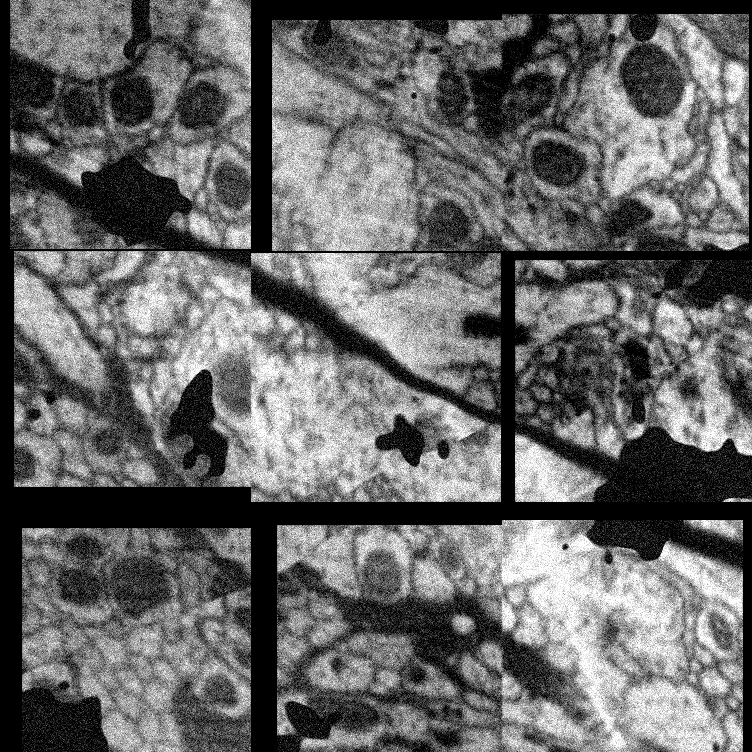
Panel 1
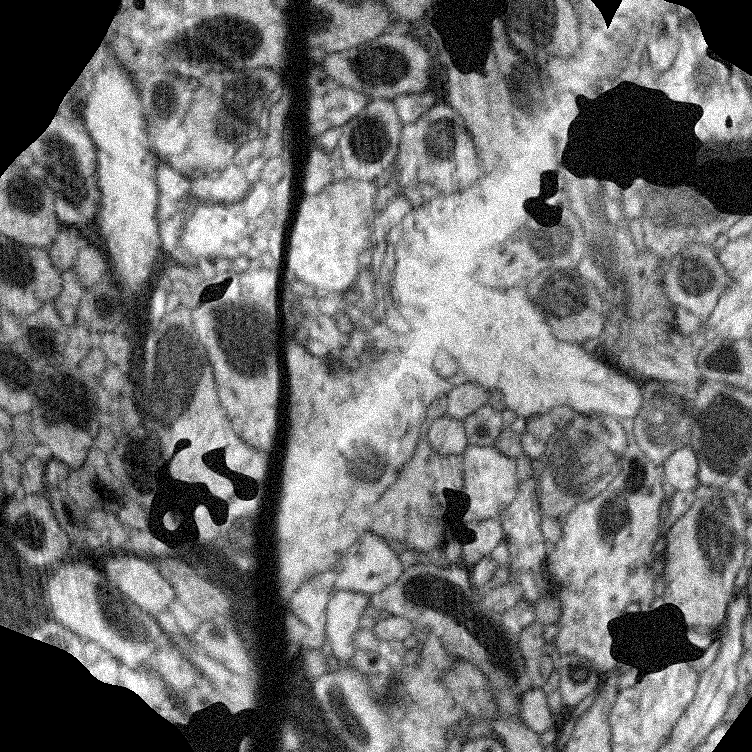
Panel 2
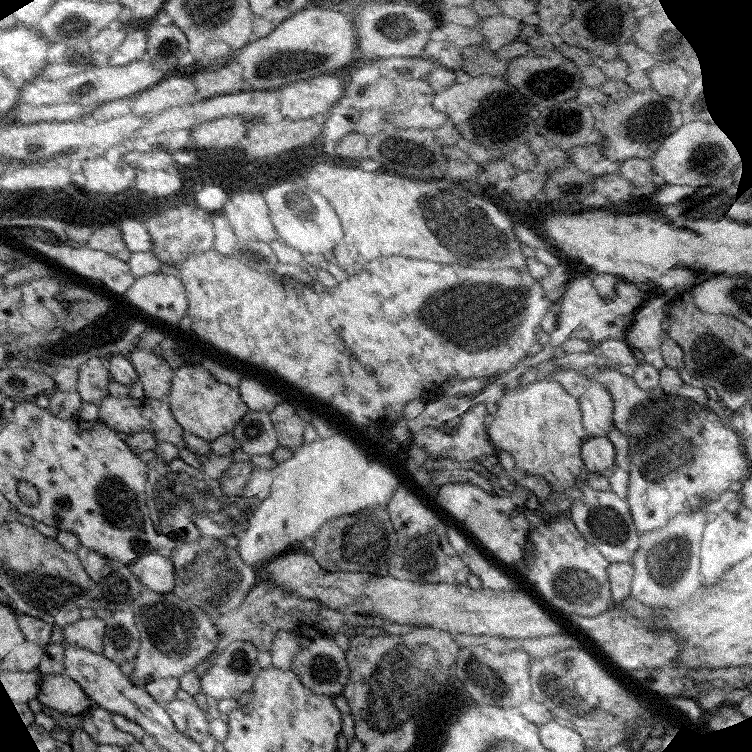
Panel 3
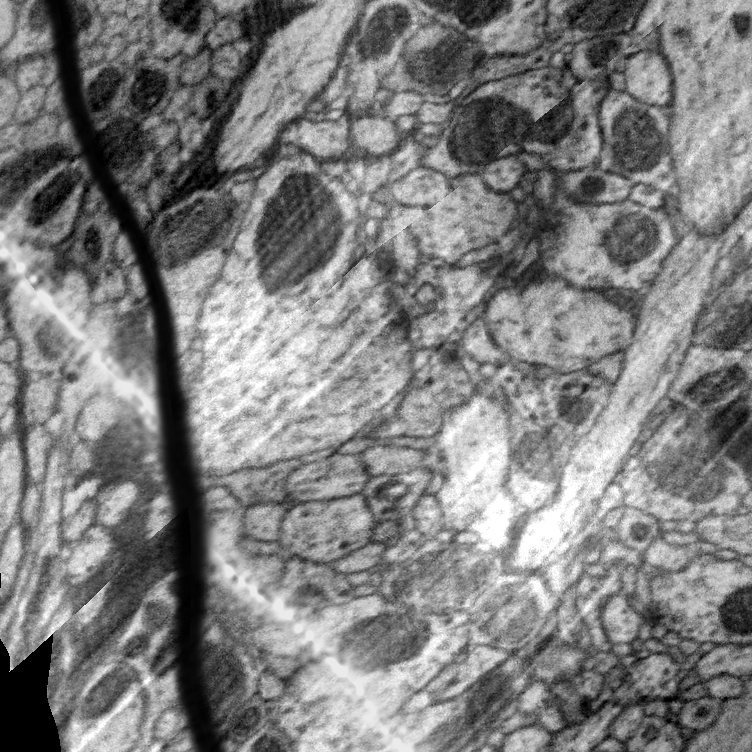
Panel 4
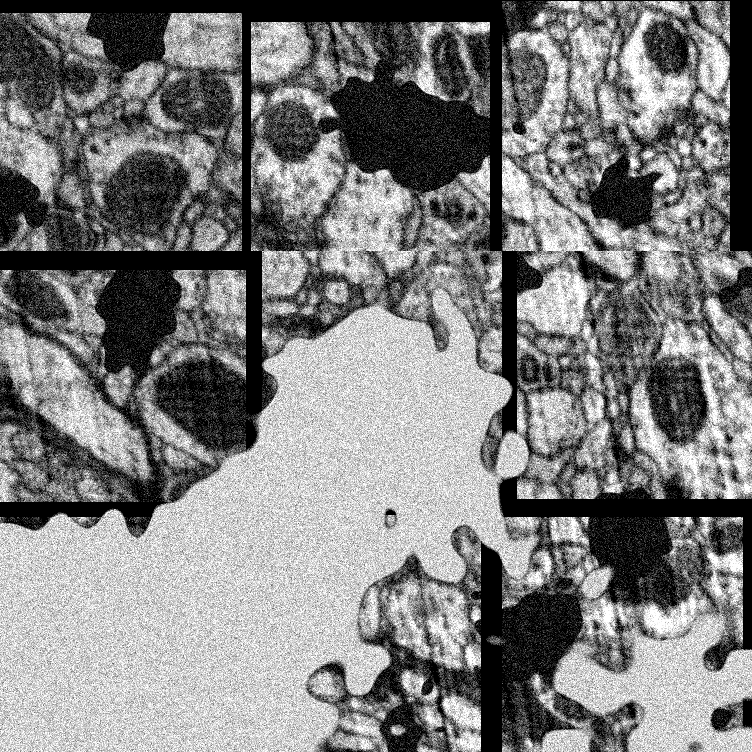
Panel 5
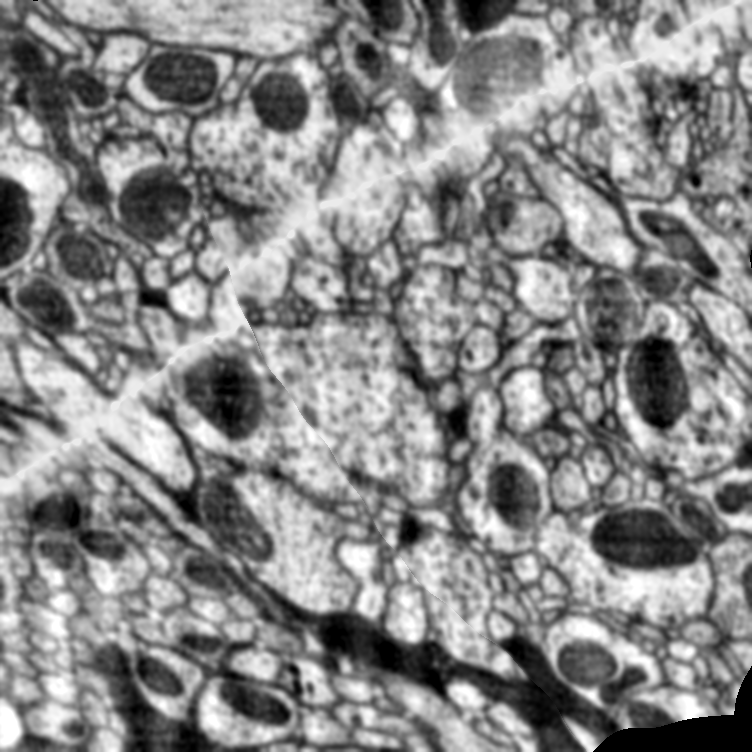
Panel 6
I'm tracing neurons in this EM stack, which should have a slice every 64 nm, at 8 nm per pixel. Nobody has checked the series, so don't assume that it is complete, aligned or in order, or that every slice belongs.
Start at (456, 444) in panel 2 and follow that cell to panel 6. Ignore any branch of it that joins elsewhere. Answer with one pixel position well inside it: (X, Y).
(509, 492)

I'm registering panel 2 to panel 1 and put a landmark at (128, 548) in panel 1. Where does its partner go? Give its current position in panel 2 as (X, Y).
(82, 370)

